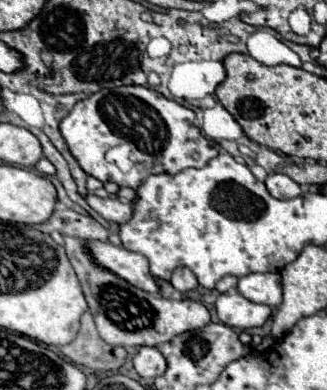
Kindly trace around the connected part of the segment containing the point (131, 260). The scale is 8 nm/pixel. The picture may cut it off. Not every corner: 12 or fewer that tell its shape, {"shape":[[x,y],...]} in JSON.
{"shape":[[108,241],[88,243],[96,265],[156,293],[158,285],[140,253]]}

